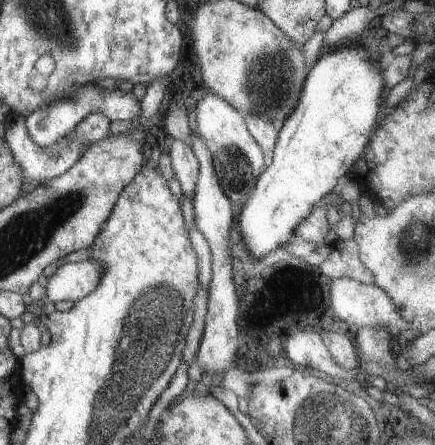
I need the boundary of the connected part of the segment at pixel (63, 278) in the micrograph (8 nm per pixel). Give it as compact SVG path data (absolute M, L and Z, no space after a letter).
M95 259L79 263L65 263L59 267L46 285L47 299L54 302L79 302L95 291L103 278L106 267Z

